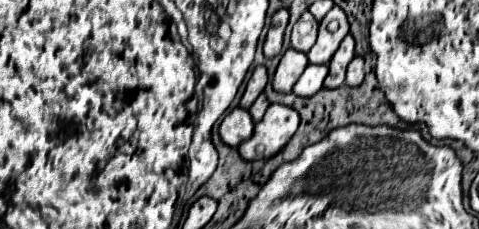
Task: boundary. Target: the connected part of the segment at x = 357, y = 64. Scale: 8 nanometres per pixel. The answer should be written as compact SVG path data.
M356 55L350 65L348 65L348 73L346 73L346 85L356 87L364 81L364 57Z

